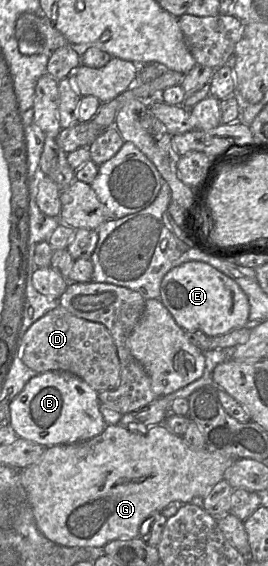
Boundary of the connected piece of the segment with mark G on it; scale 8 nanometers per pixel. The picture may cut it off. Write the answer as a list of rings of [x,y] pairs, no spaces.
[[[164,424],[142,428],[145,430],[135,430],[136,428],[126,428],[117,425],[107,425],[103,432],[89,440],[72,443],[58,444],[46,448],[42,457],[34,464],[19,470],[20,479],[27,492],[29,504],[32,508],[38,530],[49,540],[64,546],[83,547],[91,549],[102,548],[110,541],[116,539],[131,539],[141,535],[142,523],[153,513],[161,512],[168,504],[178,502],[181,504],[198,502],[221,480],[224,479],[225,470],[237,459],[223,455],[219,452],[208,449],[192,449],[182,436],[169,430]]]

